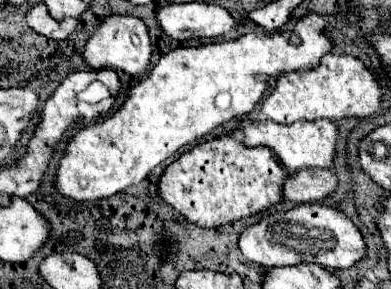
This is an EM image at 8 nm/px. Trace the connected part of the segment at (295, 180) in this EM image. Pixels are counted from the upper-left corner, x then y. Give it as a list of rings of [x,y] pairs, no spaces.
[[[302,169],[284,181],[284,197],[292,203],[318,203],[334,195],[338,175],[330,169]]]

